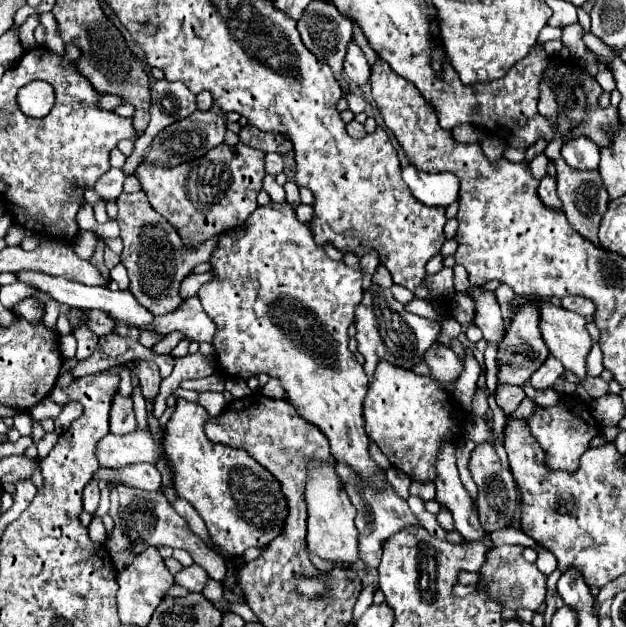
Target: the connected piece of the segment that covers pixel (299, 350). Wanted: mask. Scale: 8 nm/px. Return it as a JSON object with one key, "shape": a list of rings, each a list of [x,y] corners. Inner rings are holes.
{"shape":[[[270,201],[268,205],[260,205],[260,209],[254,211],[254,223],[242,223],[240,227],[234,227],[230,233],[222,233],[220,239],[218,239],[218,243],[216,243],[216,251],[212,253],[210,263],[212,263],[210,273],[214,277],[212,277],[212,281],[208,281],[206,285],[200,287],[198,297],[200,297],[202,307],[208,313],[208,317],[218,325],[218,333],[216,333],[216,337],[212,341],[212,345],[216,347],[216,363],[222,367],[218,371],[224,373],[224,375],[230,375],[230,377],[240,377],[240,379],[254,377],[254,375],[258,375],[262,371],[268,373],[268,375],[272,375],[272,377],[278,377],[282,381],[282,387],[288,393],[288,401],[294,403],[296,411],[306,421],[314,423],[316,427],[320,427],[324,431],[324,435],[330,441],[334,459],[352,465],[356,469],[356,473],[360,473],[362,483],[372,485],[372,487],[382,487],[382,473],[376,467],[376,463],[372,463],[372,459],[368,455],[368,435],[364,431],[364,417],[362,417],[362,403],[364,403],[364,395],[366,395],[366,389],[368,389],[368,377],[366,377],[362,365],[356,361],[356,357],[348,349],[348,325],[354,321],[354,307],[362,299],[362,275],[358,271],[350,269],[344,261],[332,261],[324,253],[324,249],[314,241],[312,227],[308,223],[302,223],[296,217],[294,209],[286,201],[284,203]]]}

